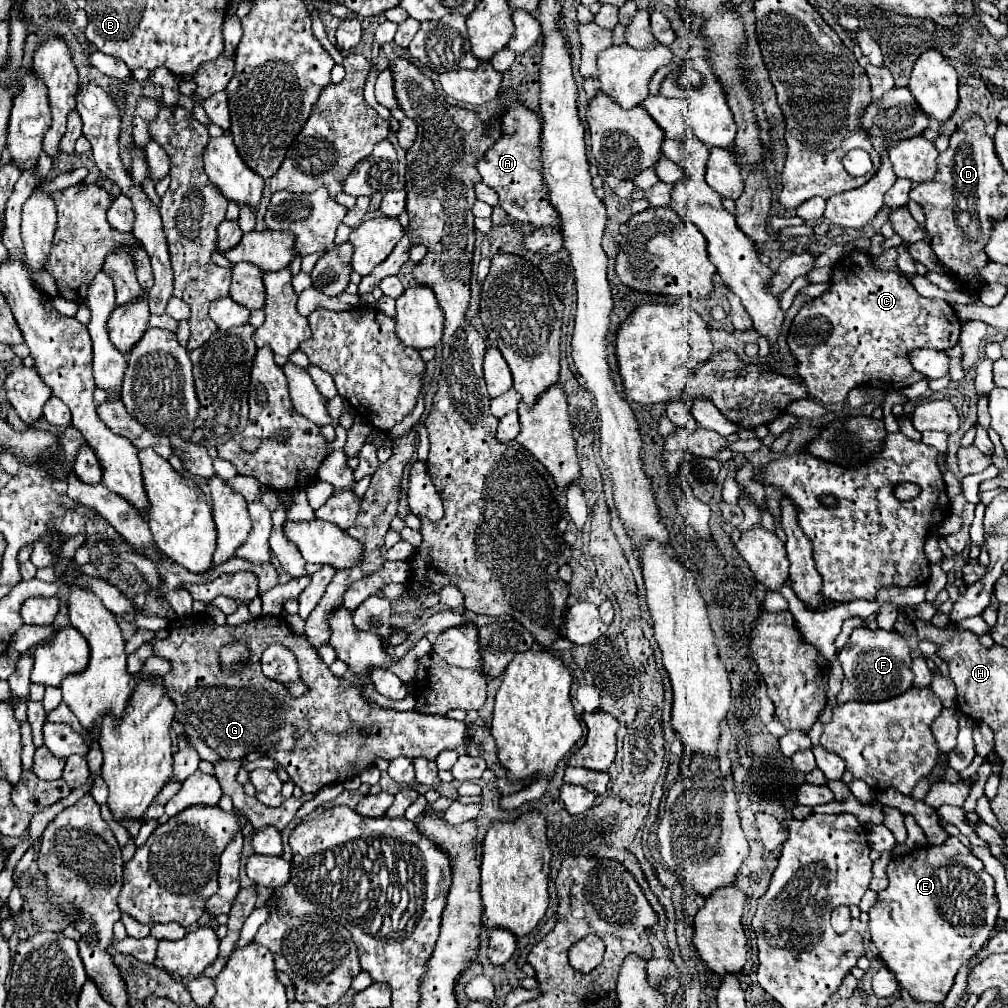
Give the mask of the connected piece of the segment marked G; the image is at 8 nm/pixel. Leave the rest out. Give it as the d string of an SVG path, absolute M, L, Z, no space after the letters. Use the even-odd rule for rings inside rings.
M196 613L170 623L170 635L166 639L152 639L154 655L166 657L172 663L172 671L162 677L168 695L176 703L176 721L186 729L186 735L202 739L210 749L214 749L222 759L244 759L246 753L262 753L276 761L304 793L318 793L322 787L346 781L358 775L364 767L372 765L374 759L396 759L396 757L424 757L434 761L442 751L464 749L466 747L466 723L456 721L444 715L422 715L416 711L394 711L382 709L372 701L364 699L362 689L350 685L346 679L336 677L328 665L318 657L318 651L296 633L290 633L290 627L280 617L252 619L238 627L216 625L208 613ZM242 641L252 649L250 665L238 667L234 671L222 671L218 661L218 649L226 643ZM272 643L288 647L300 667L300 677L306 681L308 691L302 697L290 697L286 687L278 681L266 677L260 669L260 657L266 647Z

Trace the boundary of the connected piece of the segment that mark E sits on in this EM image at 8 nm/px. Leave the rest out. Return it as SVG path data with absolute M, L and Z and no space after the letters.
M948 837L946 843L934 847L918 847L900 859L888 863L888 887L878 893L876 905L870 907L870 933L878 947L880 959L896 975L902 989L918 1001L944 1001L958 969L988 941L998 919L998 897L994 877L984 869L984 863L960 843L958 837Z

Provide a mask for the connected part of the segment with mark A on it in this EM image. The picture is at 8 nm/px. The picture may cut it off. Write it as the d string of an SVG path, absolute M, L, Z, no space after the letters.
M512 105L512 109L508 113L502 115L502 139L496 141L484 155L484 159L478 161L478 171L482 175L482 181L492 187L498 195L500 195L500 207L514 219L518 221L526 221L532 219L530 223L536 227L558 227L556 221L556 213L554 209L550 209L550 201L546 201L546 193L542 193L542 161L538 161L538 145L540 145L540 133L542 129L538 129L538 117L536 113L530 113L528 109L524 109L522 105Z

